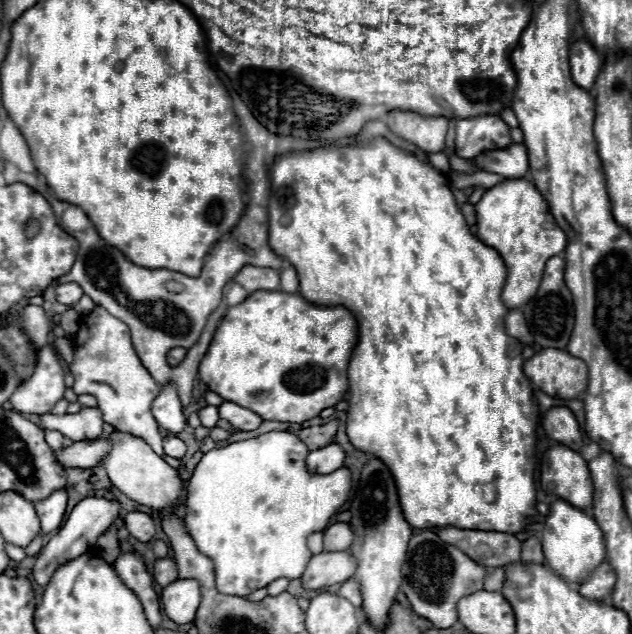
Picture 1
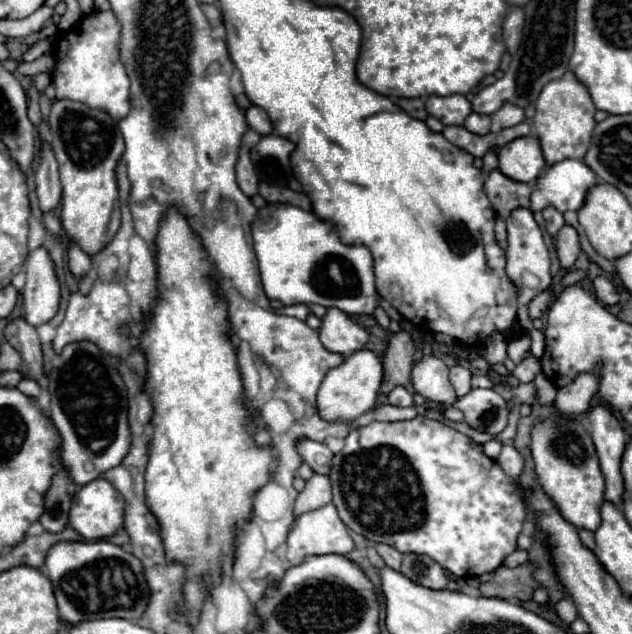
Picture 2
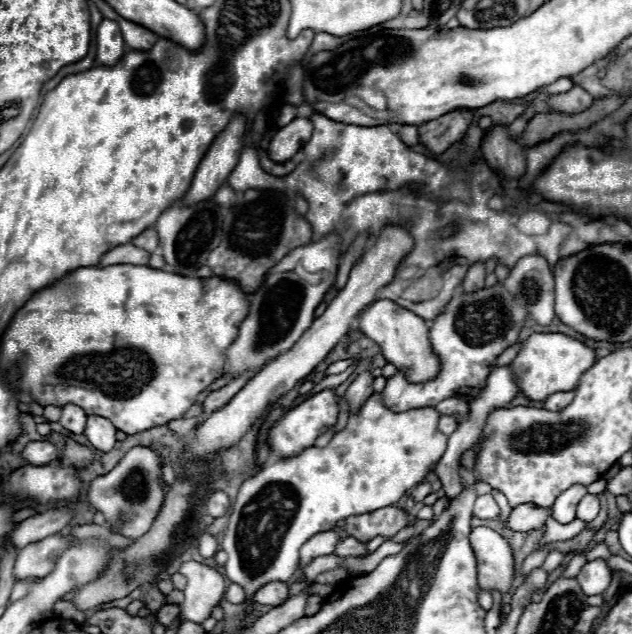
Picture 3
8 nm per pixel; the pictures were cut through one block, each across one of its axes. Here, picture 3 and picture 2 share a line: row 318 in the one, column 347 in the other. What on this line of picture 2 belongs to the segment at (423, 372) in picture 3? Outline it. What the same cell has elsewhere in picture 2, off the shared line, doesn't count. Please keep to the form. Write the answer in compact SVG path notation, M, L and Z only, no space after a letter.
M358 350L344 358L340 366L330 370L318 392L318 414L328 422L352 422L372 410L382 382L382 362L370 350Z

